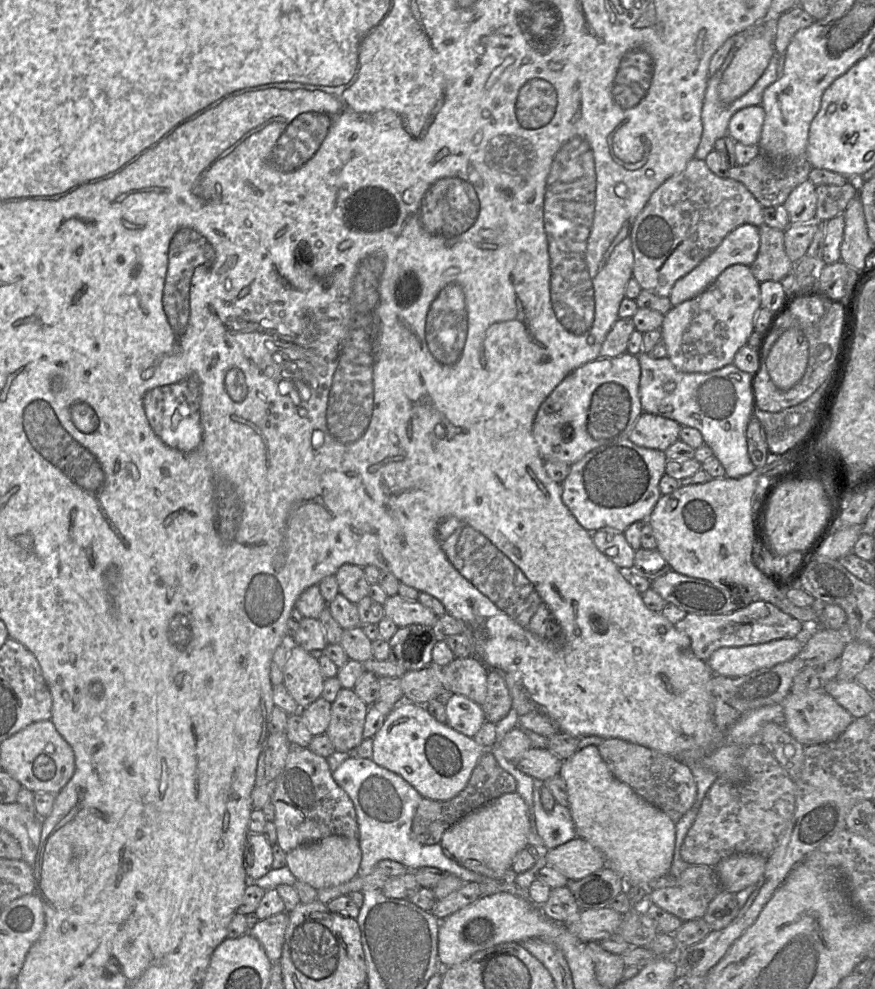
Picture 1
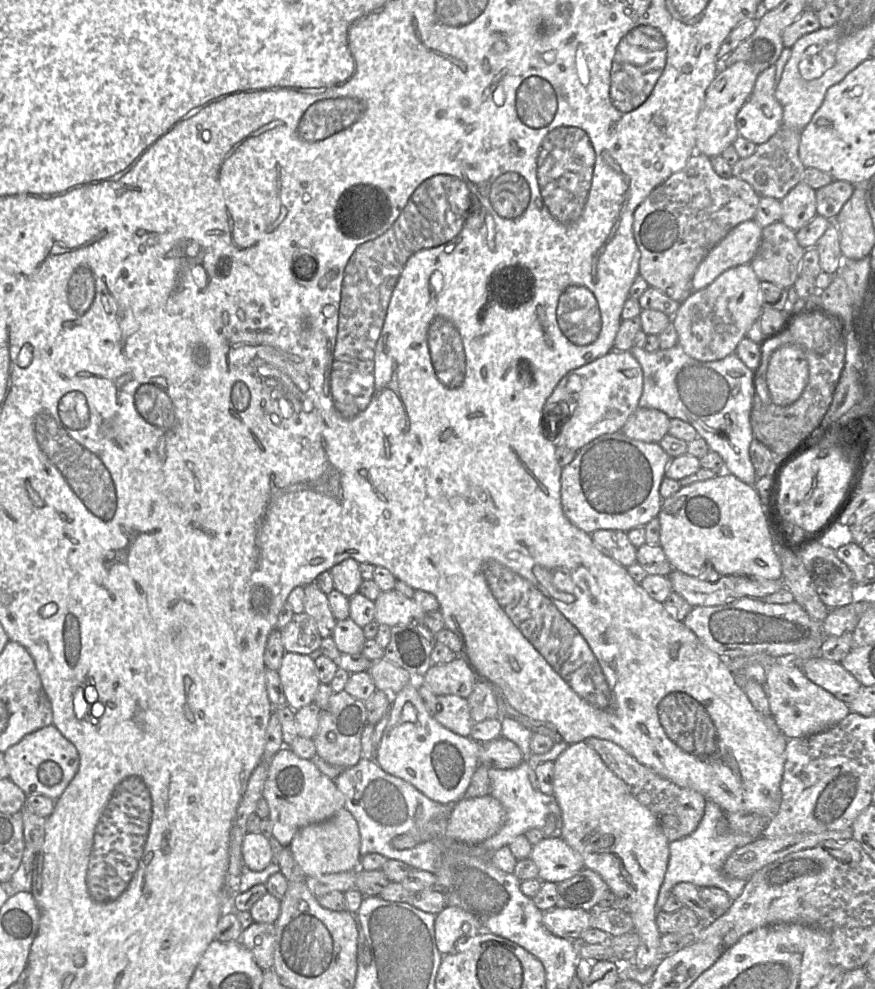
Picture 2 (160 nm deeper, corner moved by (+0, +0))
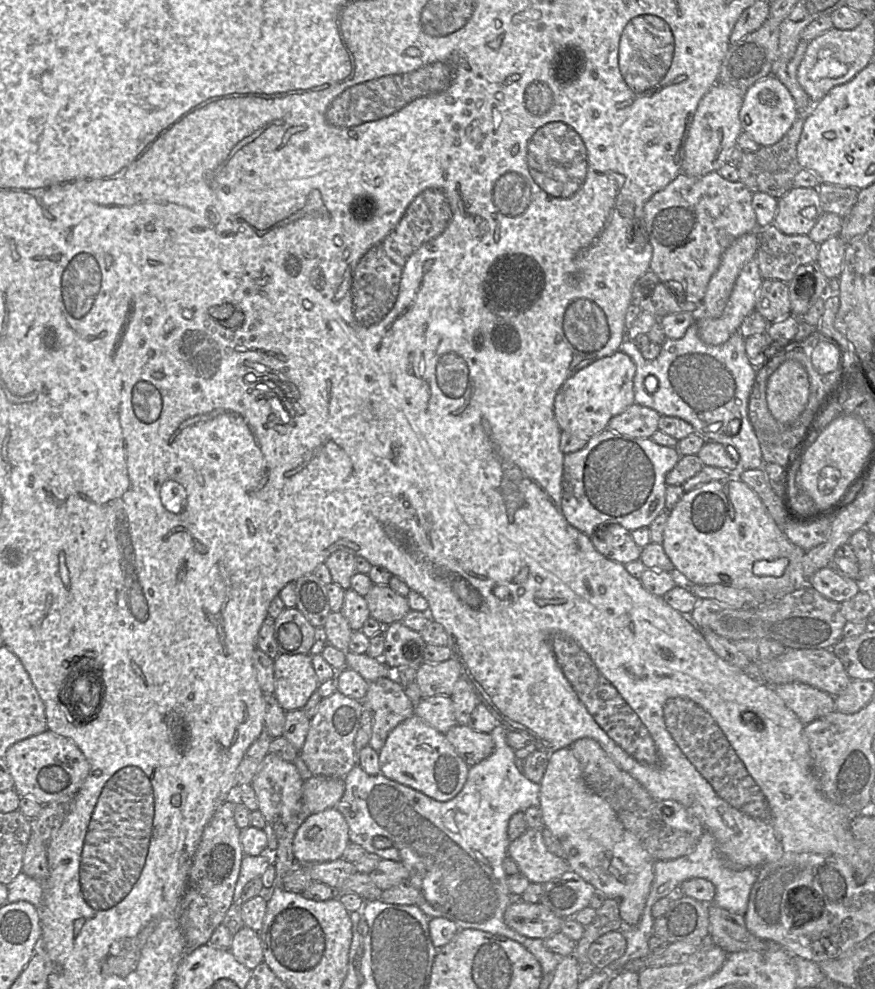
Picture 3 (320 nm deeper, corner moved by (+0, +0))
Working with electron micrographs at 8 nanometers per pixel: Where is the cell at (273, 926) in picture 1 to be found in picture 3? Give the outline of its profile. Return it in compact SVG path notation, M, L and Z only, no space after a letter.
M242 927L233 935L230 952L240 964L252 971L263 962L259 933L249 927Z

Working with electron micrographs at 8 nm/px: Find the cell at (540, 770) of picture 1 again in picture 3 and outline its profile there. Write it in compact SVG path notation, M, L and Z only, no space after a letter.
M456 724L444 735L469 767L486 759L494 750L489 733L475 731L467 725Z

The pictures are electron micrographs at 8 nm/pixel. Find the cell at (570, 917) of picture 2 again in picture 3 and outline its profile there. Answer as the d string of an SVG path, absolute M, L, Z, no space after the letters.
M515 898L504 913L508 927L533 939L546 939L560 932L564 919L539 903Z

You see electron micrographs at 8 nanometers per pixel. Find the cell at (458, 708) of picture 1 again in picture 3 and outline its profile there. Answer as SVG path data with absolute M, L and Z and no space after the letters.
M438 695L422 698L415 704L414 714L443 734L457 724L453 703L449 696Z

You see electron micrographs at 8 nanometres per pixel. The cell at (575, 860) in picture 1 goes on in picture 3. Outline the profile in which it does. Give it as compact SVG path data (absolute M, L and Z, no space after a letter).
M527 828L520 837L509 842L507 852L531 883L545 884L570 870L564 858L547 849L540 829Z

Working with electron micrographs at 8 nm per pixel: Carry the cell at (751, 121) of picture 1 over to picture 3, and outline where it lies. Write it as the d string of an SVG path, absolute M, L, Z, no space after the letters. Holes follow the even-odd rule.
M769 75L756 81L744 91L739 121L742 131L747 133L759 146L771 146L781 140L797 117L798 112L793 97L775 75ZM746 116L750 117L749 124L745 122Z

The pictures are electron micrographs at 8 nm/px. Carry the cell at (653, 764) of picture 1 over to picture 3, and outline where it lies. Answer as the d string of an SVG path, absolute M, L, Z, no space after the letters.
M581 738L571 744L587 786L604 798L623 826L633 833L655 860L673 860L692 852L704 833L701 822L674 800L657 800L630 774L619 768L600 744L592 738Z

